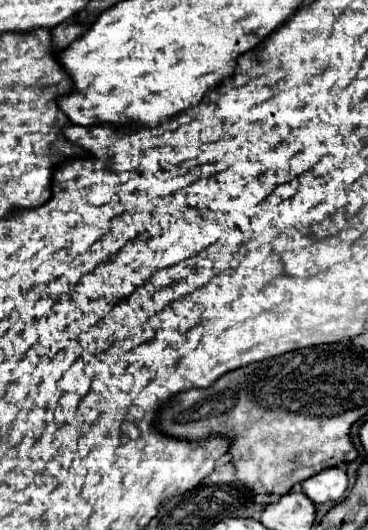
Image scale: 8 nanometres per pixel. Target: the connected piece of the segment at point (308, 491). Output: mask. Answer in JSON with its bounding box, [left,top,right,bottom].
[302,466,348,502]

